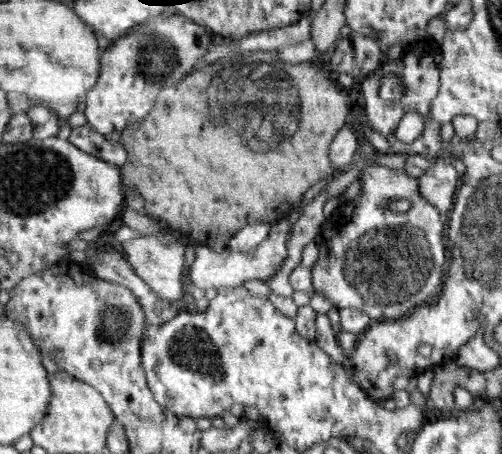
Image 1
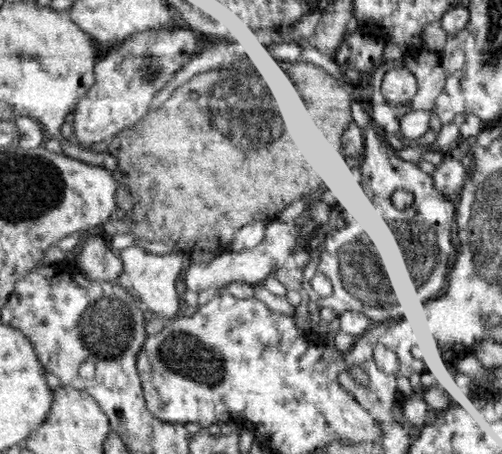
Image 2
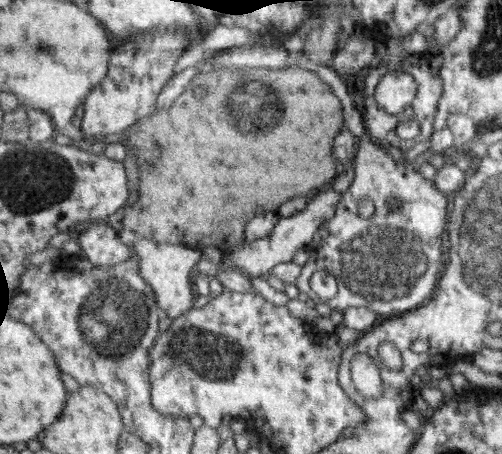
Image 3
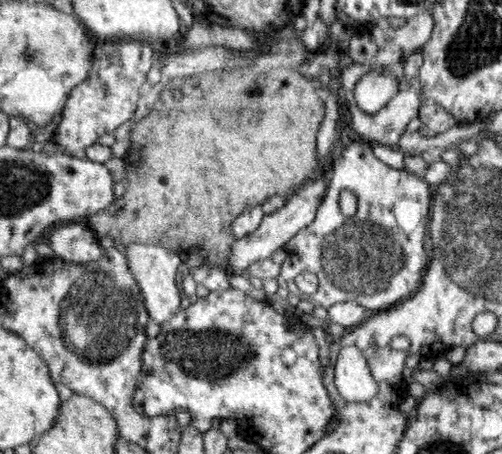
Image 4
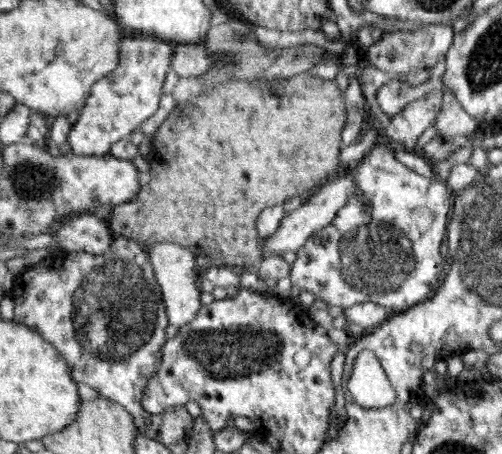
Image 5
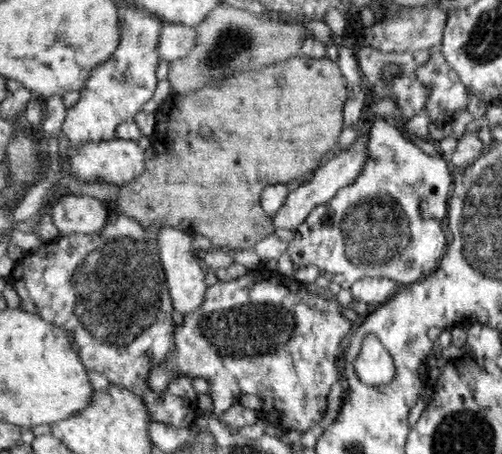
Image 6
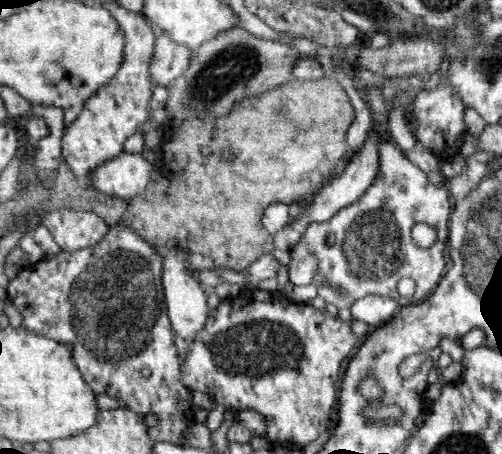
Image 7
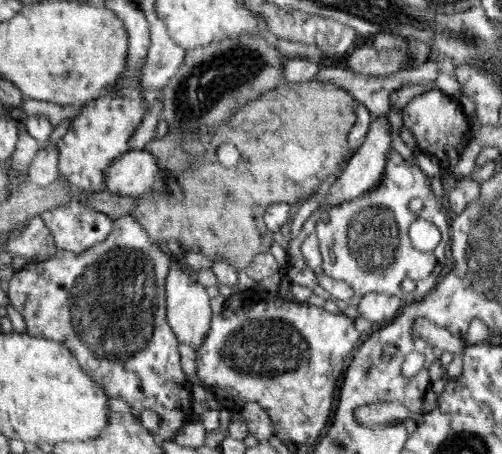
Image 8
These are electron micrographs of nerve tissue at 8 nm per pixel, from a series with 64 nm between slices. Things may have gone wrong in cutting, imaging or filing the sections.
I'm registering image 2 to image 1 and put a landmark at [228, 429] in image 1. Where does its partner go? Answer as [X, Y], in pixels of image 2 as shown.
[222, 434]

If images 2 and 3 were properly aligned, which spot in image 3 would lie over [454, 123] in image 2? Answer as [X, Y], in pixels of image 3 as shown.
[450, 126]

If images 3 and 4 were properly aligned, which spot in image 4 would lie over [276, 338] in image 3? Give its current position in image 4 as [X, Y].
[261, 337]

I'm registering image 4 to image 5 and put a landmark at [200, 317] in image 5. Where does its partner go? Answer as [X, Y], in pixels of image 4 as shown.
[185, 318]

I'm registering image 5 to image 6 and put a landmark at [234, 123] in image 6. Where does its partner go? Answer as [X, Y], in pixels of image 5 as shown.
[235, 142]

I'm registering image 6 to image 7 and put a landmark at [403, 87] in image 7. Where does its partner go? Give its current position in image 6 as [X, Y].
[401, 64]

